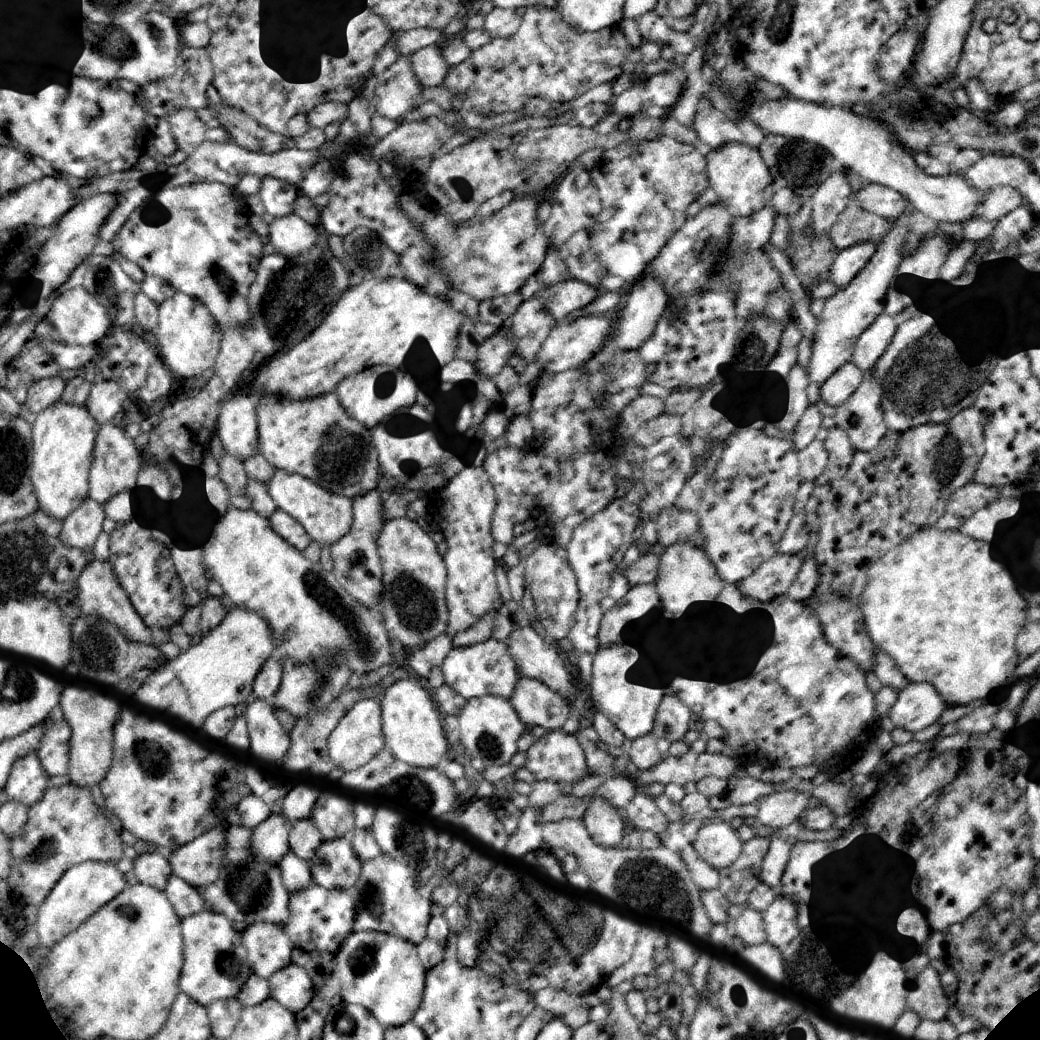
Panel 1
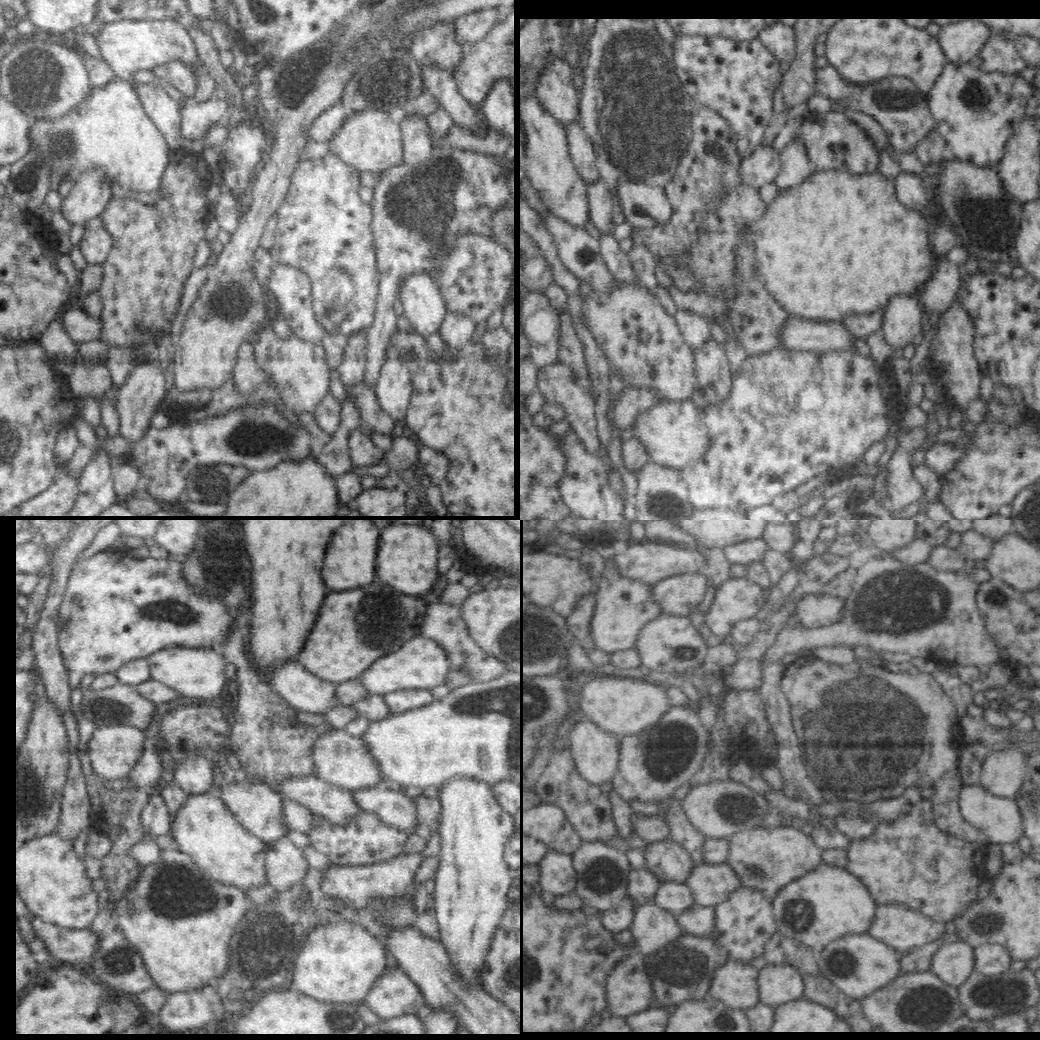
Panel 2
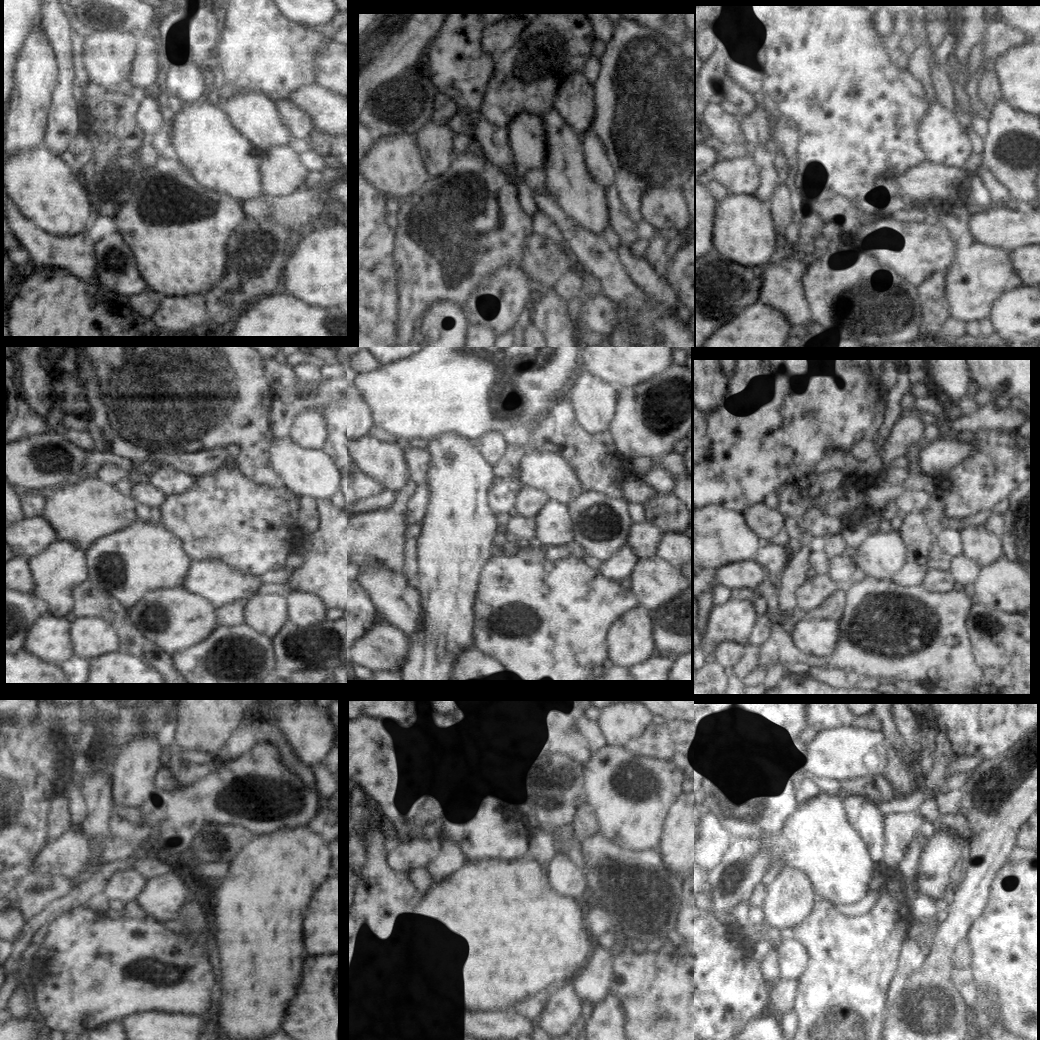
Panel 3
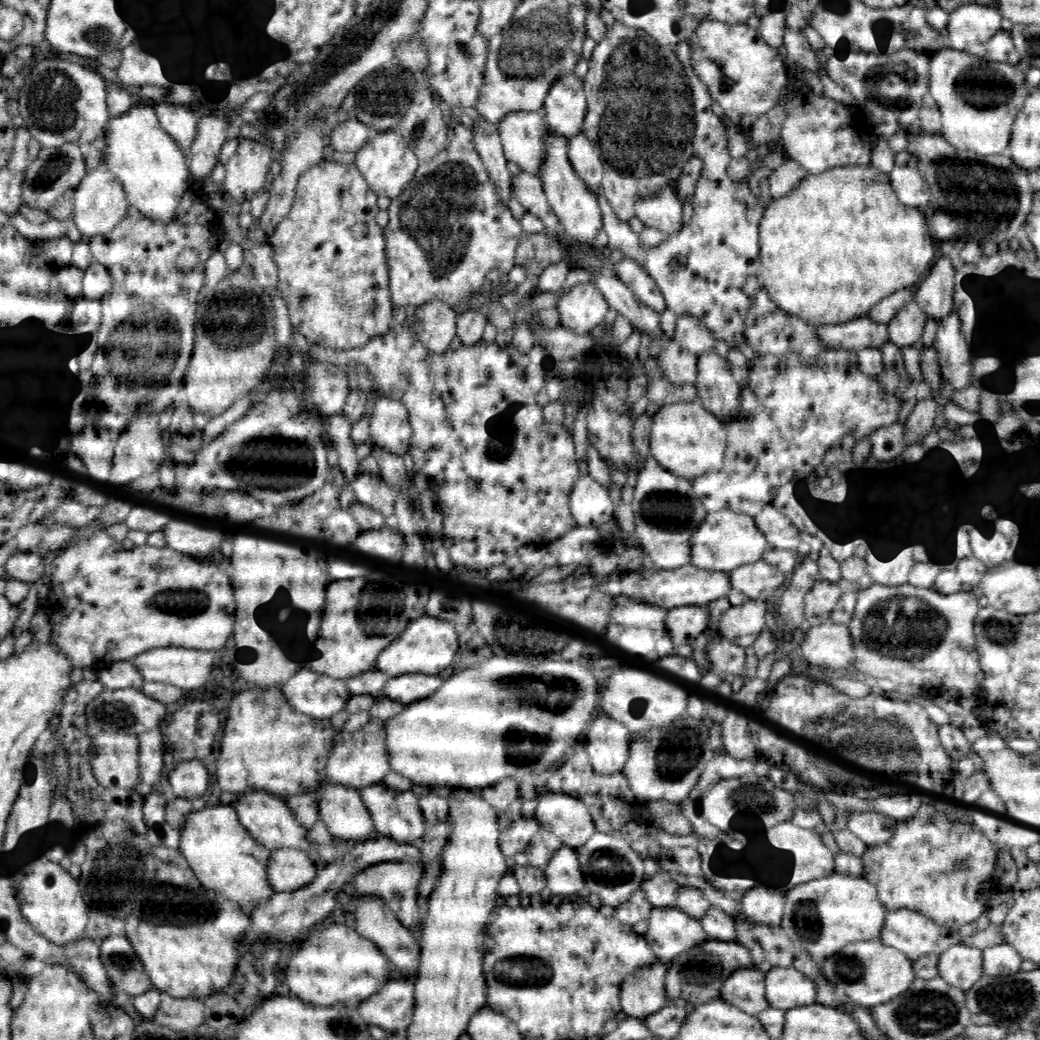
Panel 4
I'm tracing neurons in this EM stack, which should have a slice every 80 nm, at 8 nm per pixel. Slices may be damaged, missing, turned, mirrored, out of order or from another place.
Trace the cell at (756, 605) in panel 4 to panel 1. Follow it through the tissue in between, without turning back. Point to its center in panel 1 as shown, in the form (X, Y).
(559, 756)

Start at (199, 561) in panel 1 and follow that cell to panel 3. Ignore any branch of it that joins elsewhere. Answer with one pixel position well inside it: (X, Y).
(386, 462)

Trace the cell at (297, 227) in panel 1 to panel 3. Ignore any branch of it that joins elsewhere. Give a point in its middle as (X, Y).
(163, 896)

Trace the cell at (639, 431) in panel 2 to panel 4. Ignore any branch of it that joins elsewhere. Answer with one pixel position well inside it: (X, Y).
(685, 437)

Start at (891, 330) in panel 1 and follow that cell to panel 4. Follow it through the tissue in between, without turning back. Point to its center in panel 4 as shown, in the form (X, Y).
(583, 155)

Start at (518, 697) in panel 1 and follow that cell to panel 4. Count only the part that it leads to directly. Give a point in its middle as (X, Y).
(685, 625)

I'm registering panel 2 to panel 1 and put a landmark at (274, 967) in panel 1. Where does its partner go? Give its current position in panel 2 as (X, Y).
(749, 986)

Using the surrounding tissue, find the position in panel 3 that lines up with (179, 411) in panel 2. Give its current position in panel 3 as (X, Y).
(177, 768)

